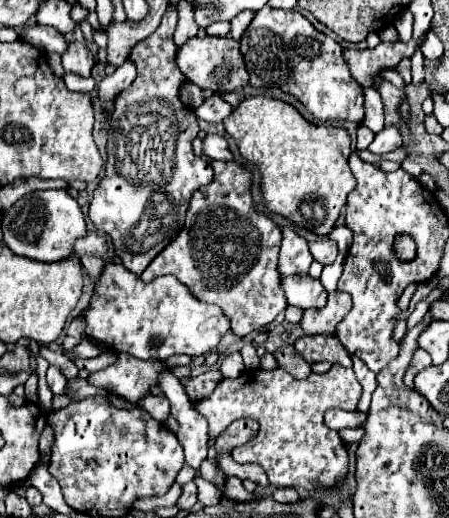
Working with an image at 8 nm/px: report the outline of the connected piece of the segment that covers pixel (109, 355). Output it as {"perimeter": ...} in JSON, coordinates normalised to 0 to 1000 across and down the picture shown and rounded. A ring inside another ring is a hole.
{"perimeter":[[[236,678],[225,681],[212,691],[187,693],[180,689],[163,689],[163,697],[167,697],[167,705],[176,708],[176,712],[194,712],[198,720],[207,720],[207,716],[220,716],[220,712],[234,712],[234,708],[243,708],[252,697],[261,693],[261,683],[252,678]]]}

